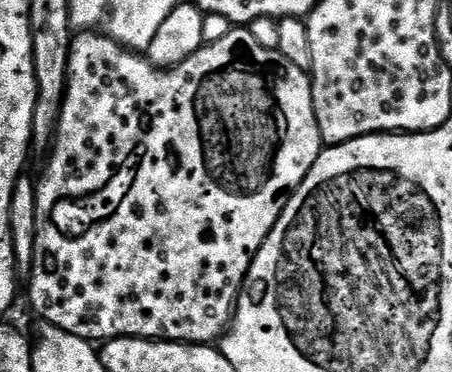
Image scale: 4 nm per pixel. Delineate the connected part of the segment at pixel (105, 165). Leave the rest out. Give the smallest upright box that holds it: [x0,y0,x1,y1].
[28,26,322,346]

